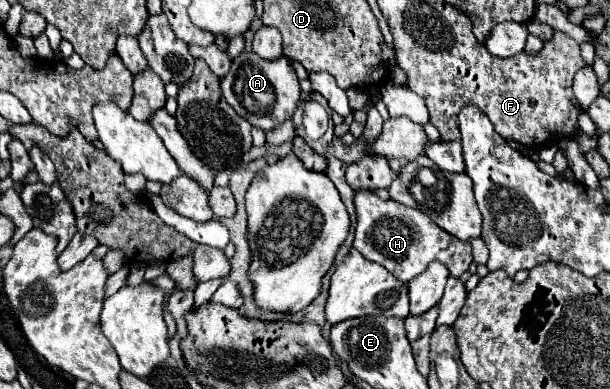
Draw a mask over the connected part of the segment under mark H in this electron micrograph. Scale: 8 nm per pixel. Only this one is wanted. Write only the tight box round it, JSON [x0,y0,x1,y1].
[354,190,472,282]

